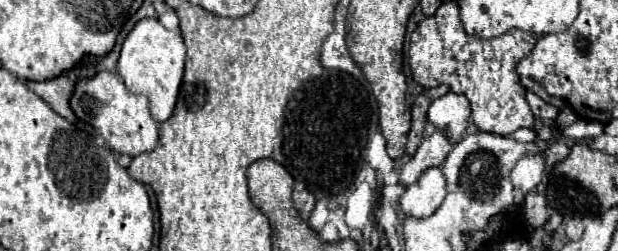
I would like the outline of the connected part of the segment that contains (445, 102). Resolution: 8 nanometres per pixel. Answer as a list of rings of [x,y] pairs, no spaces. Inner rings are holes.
[[[448,92],[430,104],[428,120],[456,144],[470,124],[470,102],[462,94]]]

